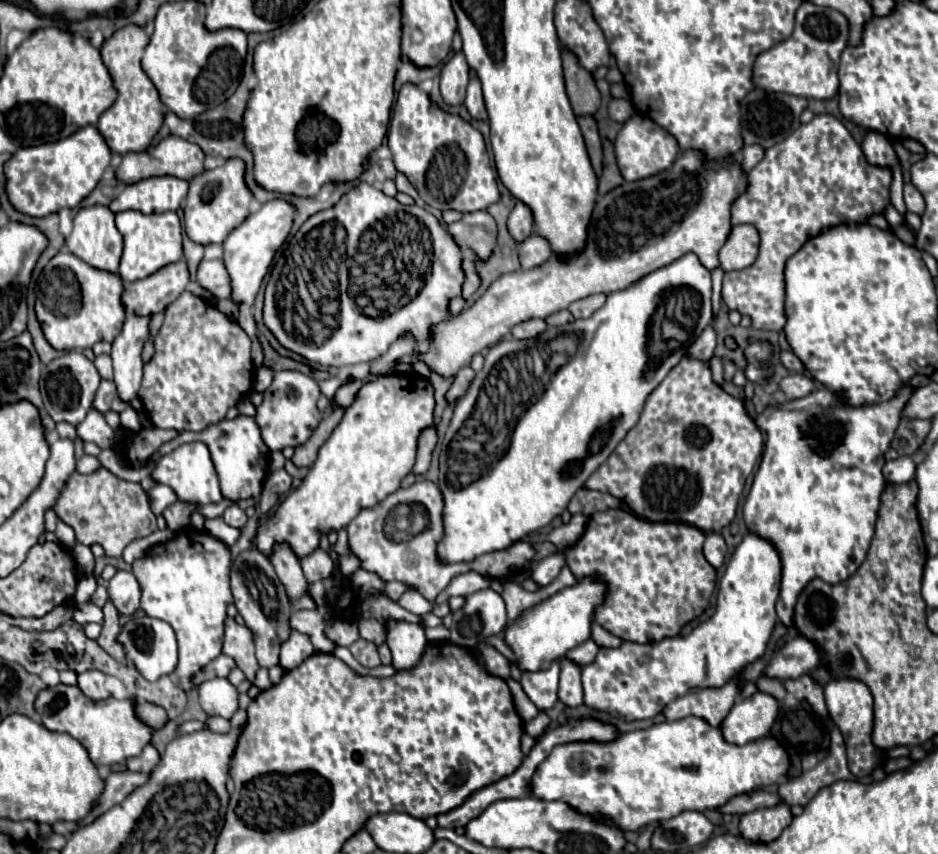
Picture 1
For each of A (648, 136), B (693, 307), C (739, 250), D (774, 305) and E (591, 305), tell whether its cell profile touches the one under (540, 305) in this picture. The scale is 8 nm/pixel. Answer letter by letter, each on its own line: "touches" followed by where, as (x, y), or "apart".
A: touches (654, 173)
B: touches (662, 267)
C: touches (723, 245)
D: touches (736, 198)
E: touches (585, 297)

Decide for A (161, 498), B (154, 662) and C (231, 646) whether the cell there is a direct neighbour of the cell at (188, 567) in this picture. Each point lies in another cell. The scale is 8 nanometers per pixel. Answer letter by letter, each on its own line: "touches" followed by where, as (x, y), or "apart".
A: apart
B: touches (174, 634)
C: touches (223, 634)

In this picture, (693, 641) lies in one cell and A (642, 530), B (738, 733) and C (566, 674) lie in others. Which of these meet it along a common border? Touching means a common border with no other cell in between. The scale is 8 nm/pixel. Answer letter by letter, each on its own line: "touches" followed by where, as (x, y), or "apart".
A: touches (650, 641)
B: apart
C: touches (581, 684)

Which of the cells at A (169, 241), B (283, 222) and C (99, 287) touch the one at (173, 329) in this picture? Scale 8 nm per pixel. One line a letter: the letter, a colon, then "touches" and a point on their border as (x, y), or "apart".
A: apart
B: touches (248, 338)
C: apart

